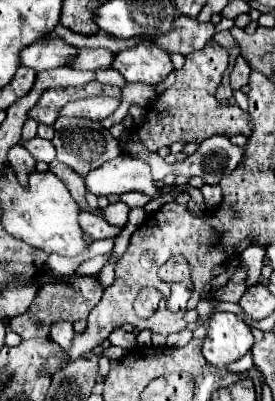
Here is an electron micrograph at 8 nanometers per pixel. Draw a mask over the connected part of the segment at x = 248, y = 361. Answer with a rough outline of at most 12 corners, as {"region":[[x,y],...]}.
{"region":[[246,353],[242,359],[226,365],[228,371],[248,371],[252,355]]}

